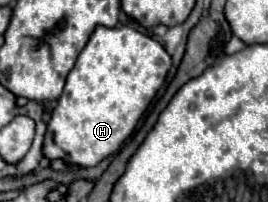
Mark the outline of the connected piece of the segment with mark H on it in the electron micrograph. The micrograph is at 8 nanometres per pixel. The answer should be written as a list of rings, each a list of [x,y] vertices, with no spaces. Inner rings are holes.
[[[98,26],[90,36],[86,48],[80,52],[76,66],[68,74],[64,92],[52,110],[48,132],[42,146],[44,156],[48,160],[64,160],[64,164],[68,166],[76,164],[78,168],[90,168],[108,158],[110,154],[116,154],[122,148],[122,144],[135,133],[139,120],[152,104],[158,88],[164,84],[170,64],[172,60],[166,54],[166,50],[146,34],[130,26]]]

